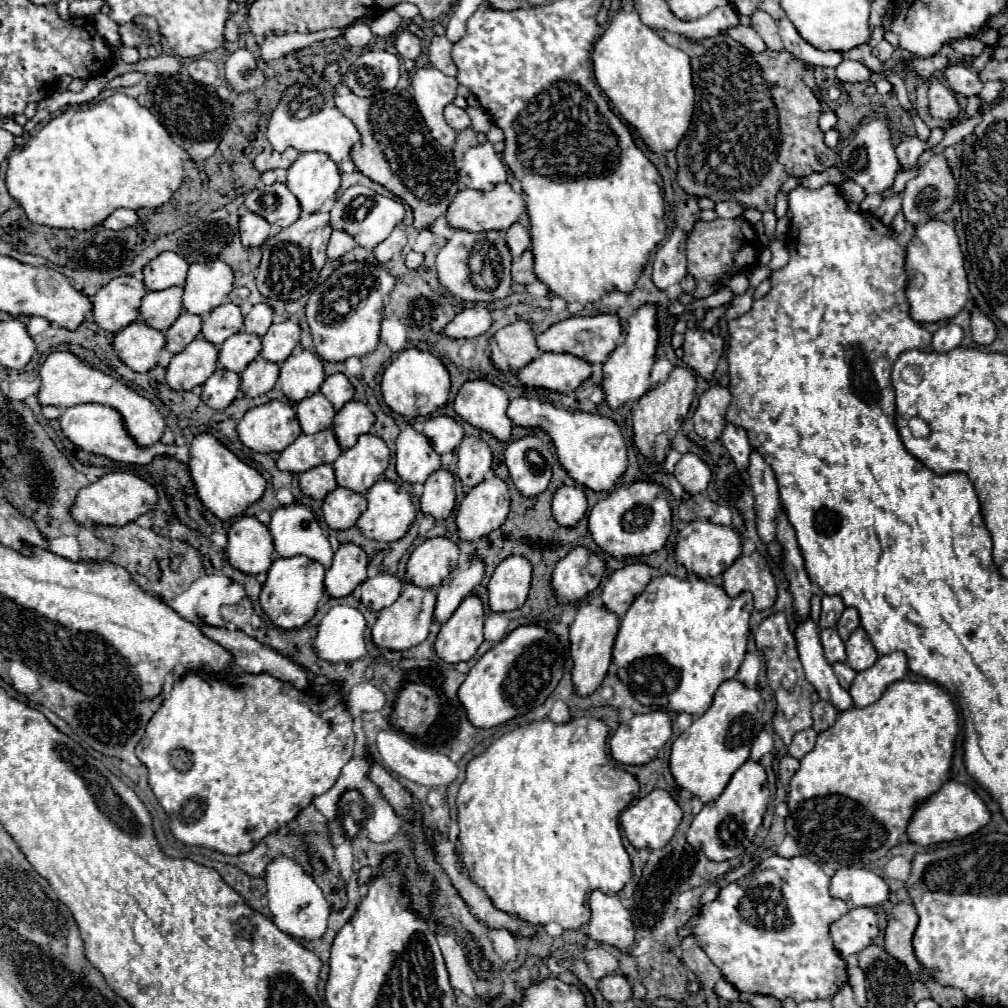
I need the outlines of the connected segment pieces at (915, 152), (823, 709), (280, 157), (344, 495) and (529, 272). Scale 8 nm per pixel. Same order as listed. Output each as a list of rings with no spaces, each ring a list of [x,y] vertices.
[[[904,136],[900,140],[900,144],[896,146],[896,154],[900,158],[900,168],[902,170],[912,168],[926,148],[928,148],[928,144],[922,142],[918,136]]]
[[[818,700],[814,704],[814,708],[812,708],[812,718],[814,718],[814,726],[812,728],[816,732],[824,732],[824,730],[828,730],[836,722],[838,712],[834,710],[832,704],[828,704],[824,700]]]
[[[266,148],[264,152],[260,152],[254,160],[254,168],[258,172],[266,172],[266,170],[274,170],[274,168],[290,168],[292,162],[298,158],[298,150],[288,148],[284,152],[276,152],[272,148]]]
[[[336,488],[324,498],[324,520],[334,530],[346,530],[356,526],[360,514],[366,510],[368,502],[364,494],[358,494],[348,488]]]
[[[526,250],[520,260],[512,264],[512,280],[518,284],[532,284],[538,280],[534,274],[534,254],[530,250]]]

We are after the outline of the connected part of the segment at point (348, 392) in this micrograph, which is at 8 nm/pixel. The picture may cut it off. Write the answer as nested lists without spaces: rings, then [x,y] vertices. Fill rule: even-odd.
[[[332,374],[324,380],[320,392],[336,406],[336,410],[340,410],[346,402],[350,402],[354,398],[354,386],[350,384],[350,380],[344,374]]]

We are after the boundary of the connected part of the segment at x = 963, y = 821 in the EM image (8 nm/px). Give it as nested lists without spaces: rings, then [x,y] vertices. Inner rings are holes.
[[[948,780],[932,798],[928,798],[916,808],[916,814],[912,816],[912,822],[908,824],[908,838],[920,846],[952,842],[952,840],[960,840],[978,832],[990,822],[990,818],[992,814],[988,812],[986,804],[972,788],[956,780]]]

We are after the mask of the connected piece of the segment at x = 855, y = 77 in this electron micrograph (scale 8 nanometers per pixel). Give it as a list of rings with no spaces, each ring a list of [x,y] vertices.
[[[844,60],[836,68],[836,76],[840,82],[864,82],[868,80],[868,74],[870,72],[862,62],[852,62],[852,60]]]

